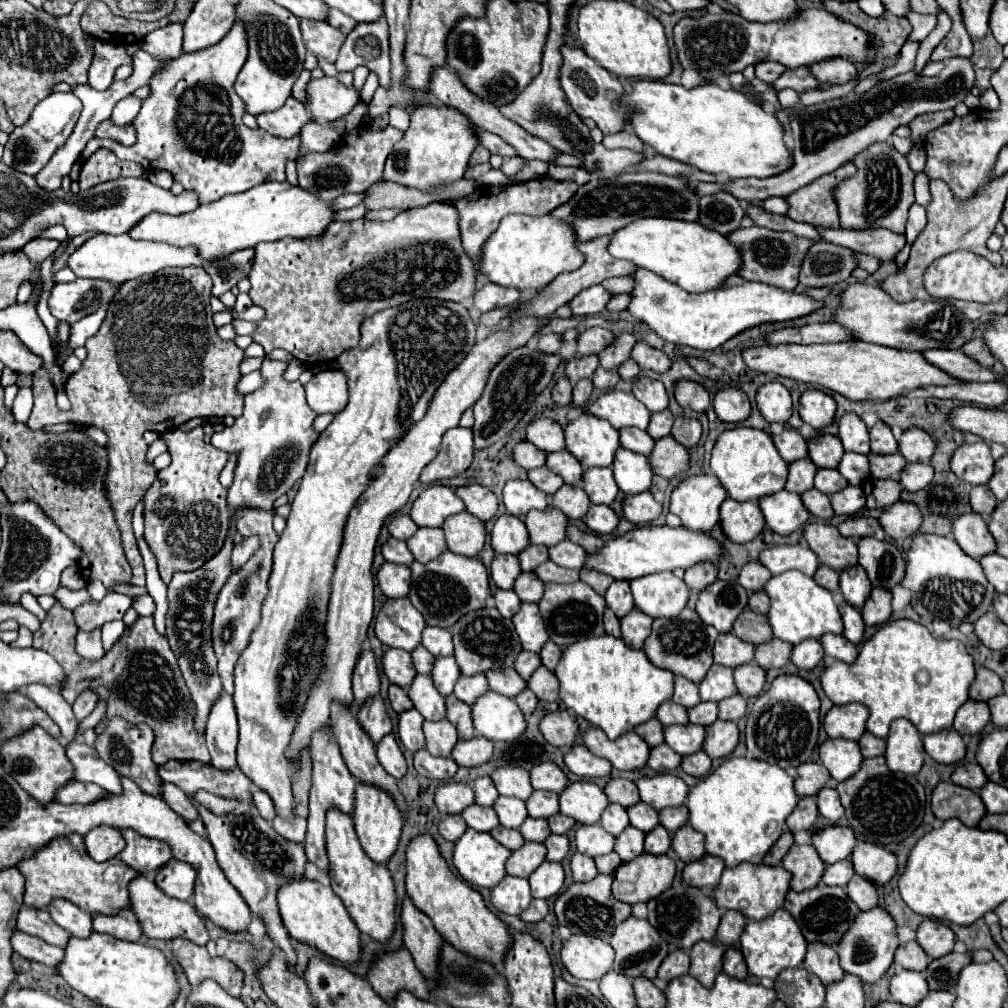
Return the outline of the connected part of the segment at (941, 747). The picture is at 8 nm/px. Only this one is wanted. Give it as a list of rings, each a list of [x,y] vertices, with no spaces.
[[[942,730],[938,734],[922,736],[928,756],[938,764],[958,764],[966,754],[966,744],[956,730]]]

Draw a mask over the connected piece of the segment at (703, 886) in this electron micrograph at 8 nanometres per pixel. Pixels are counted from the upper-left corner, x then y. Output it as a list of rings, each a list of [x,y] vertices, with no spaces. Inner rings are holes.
[[[706,854],[700,860],[686,864],[682,878],[690,886],[696,886],[704,892],[712,892],[716,888],[716,882],[720,882],[720,874],[724,872],[724,868],[726,866],[722,858]]]

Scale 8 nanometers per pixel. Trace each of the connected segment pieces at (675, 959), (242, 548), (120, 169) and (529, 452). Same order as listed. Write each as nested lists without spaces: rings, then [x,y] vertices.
[[[674,950],[664,958],[662,966],[658,968],[658,978],[664,982],[672,982],[672,978],[688,974],[688,968],[690,968],[688,954],[684,950]]]
[[[248,536],[240,544],[236,544],[234,550],[232,550],[232,568],[234,570],[240,568],[256,552],[258,546],[260,546],[260,540],[256,536]]]
[[[100,148],[82,164],[78,184],[82,190],[88,190],[96,184],[116,180],[122,176],[146,176],[146,170],[136,162],[118,160],[110,150]]]
[[[528,440],[520,442],[514,448],[514,460],[516,460],[516,464],[520,464],[526,470],[534,470],[534,468],[546,466],[546,454],[540,448],[532,446]]]

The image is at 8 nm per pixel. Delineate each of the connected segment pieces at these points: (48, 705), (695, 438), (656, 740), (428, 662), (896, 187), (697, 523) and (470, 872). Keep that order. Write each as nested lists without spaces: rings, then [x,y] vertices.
[[[32,684],[26,686],[26,696],[36,702],[36,706],[40,706],[44,712],[48,712],[48,716],[60,726],[62,730],[62,744],[68,744],[74,740],[74,732],[78,728],[78,722],[74,718],[72,706],[62,698],[60,690],[52,690],[48,686],[40,686],[40,684]]]
[[[676,418],[674,428],[672,428],[672,438],[684,444],[686,448],[694,448],[700,442],[702,436],[702,426],[696,418]]]
[[[652,718],[650,722],[644,722],[644,724],[636,726],[636,730],[634,730],[634,732],[636,732],[636,734],[640,734],[640,736],[648,742],[648,746],[650,746],[650,748],[664,744],[664,726],[660,724],[660,720],[658,720],[658,718]]]
[[[418,646],[414,652],[412,652],[412,660],[414,660],[414,668],[418,674],[430,674],[432,672],[432,662],[434,662],[434,656],[428,654],[428,650],[424,650],[424,646]]]
[[[888,142],[872,144],[868,150],[860,152],[854,158],[858,166],[856,176],[848,178],[840,186],[836,186],[836,202],[840,210],[840,226],[848,226],[848,230],[864,230],[864,228],[888,228],[894,232],[904,232],[908,208],[914,204],[914,170],[908,166],[906,158],[896,152]]]
[[[714,474],[688,476],[672,492],[670,512],[690,530],[710,532],[720,522],[720,504],[728,498]]]
[[[468,828],[454,846],[454,866],[472,886],[492,888],[504,880],[504,866],[510,854],[512,852],[500,846],[488,832]]]

